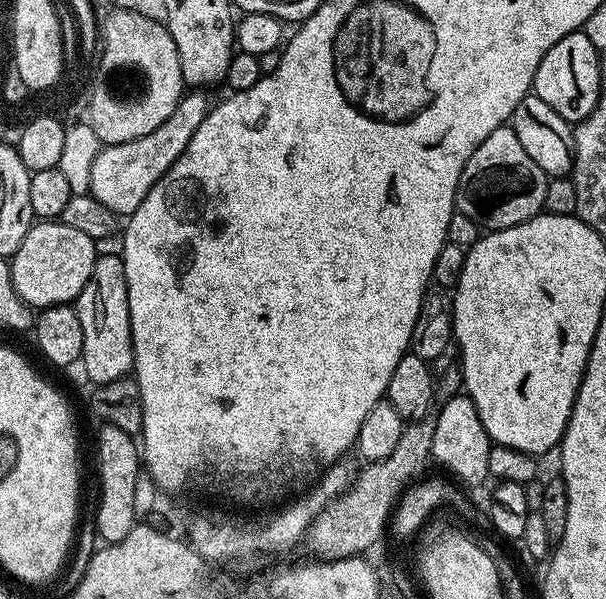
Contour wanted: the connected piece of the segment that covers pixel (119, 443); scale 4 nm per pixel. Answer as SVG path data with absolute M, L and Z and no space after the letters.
M109 422L103 425L98 432L98 488L102 497L98 500L98 513L94 520L98 523L103 541L115 544L125 538L136 523L132 498L136 494L136 482L140 475L140 448L135 437L120 426Z

